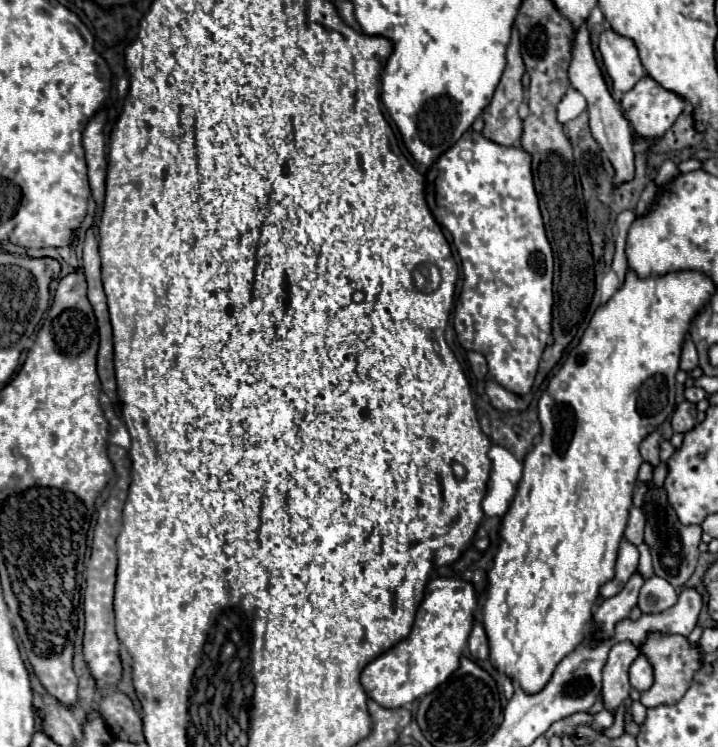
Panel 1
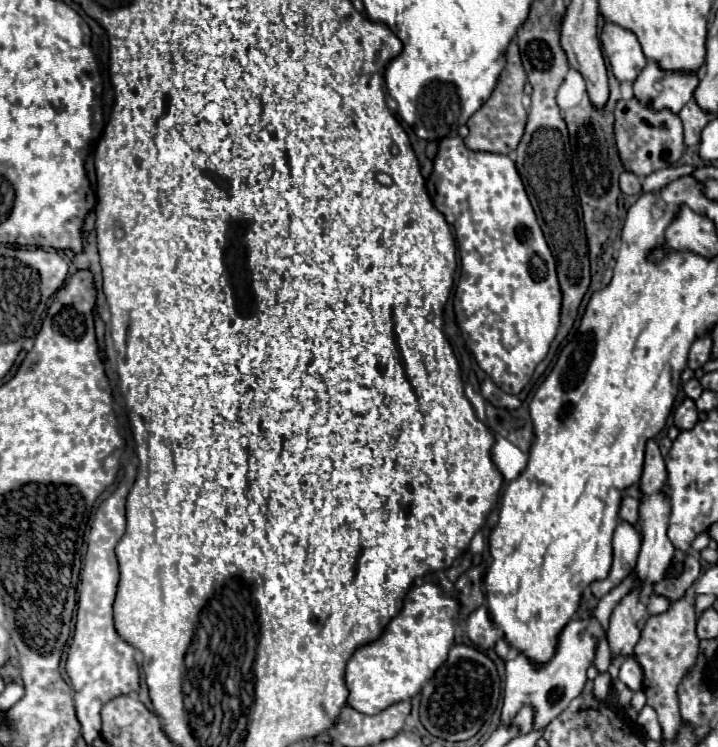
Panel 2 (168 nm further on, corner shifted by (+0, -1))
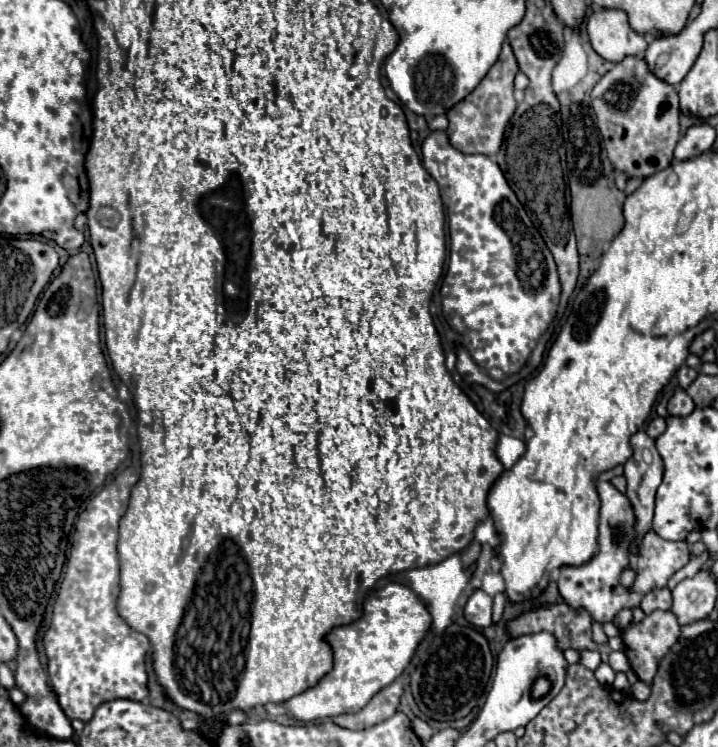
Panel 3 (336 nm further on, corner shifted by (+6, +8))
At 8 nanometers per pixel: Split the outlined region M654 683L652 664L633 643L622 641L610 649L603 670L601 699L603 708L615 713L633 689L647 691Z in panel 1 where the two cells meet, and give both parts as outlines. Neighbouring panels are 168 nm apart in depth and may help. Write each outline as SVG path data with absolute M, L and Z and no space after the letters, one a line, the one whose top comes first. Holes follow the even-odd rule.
M627 641L615 643L610 649L603 670L603 688L600 694L604 709L615 713L616 709L630 697L633 687L630 683L629 670L640 652L639 647L634 647L633 643Z
M640 652L638 658L632 663L629 670L630 683L640 693L647 691L654 683L654 671L652 664L646 655Z

